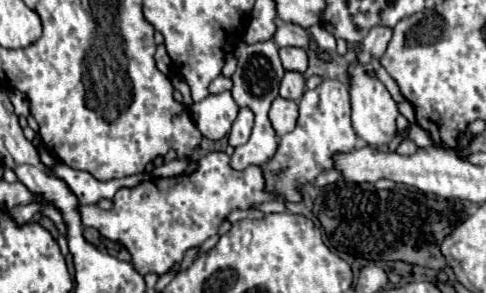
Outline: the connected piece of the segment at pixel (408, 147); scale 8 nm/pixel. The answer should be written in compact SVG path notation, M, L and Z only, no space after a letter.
M397 129L397 135L399 135L399 137L403 137L403 139L401 139L401 145L397 147L397 153L399 153L399 155L411 155L411 153L415 153L415 151L417 151L417 145L407 137L407 133L405 133L405 131Z

